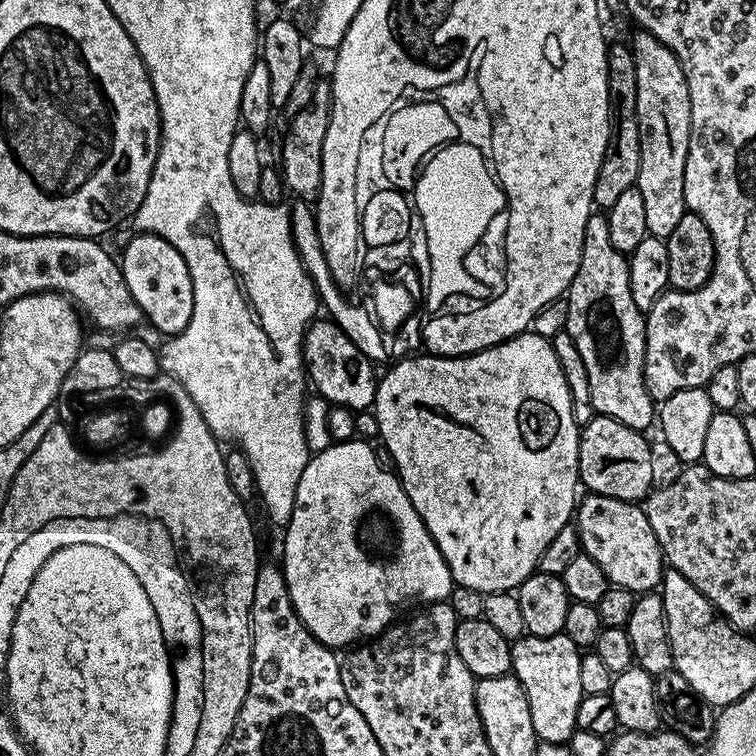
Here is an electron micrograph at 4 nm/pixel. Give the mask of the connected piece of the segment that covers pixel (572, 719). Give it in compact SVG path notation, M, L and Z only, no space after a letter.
M558 636L520 637L512 644L512 672L522 682L526 698L530 702L530 722L534 722L537 741L568 744L576 731L578 706L584 697L578 671L582 655L570 638Z

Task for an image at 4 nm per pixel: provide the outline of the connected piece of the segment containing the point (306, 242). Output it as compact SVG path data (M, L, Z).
M296 200L293 205L288 208L288 217L290 218L290 230L294 238L294 246L298 250L298 258L304 269L310 274L312 285L316 288L316 294L323 311L324 308L328 311L325 313L336 321L337 326L346 334L346 338L350 338L350 342L354 342L354 346L358 346L358 350L362 350L362 354L366 354L366 358L377 365L384 363L387 365L389 362L405 359L413 350L419 349L422 340L416 334L403 335L398 338L382 338L380 330L374 326L374 318L366 315L365 305L363 303L351 304L344 297L347 295L334 282L334 278L326 266L326 257L322 255L322 242L318 242L318 226L316 225L313 205L307 200Z

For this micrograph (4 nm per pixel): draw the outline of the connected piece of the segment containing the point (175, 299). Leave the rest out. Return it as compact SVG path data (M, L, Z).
M149 232L133 237L124 248L124 257L121 255L118 260L126 286L134 302L138 302L145 321L149 320L158 331L165 332L165 337L177 336L190 322L190 314L194 310L196 292L190 282L190 270L182 254L178 254L166 238L158 238Z

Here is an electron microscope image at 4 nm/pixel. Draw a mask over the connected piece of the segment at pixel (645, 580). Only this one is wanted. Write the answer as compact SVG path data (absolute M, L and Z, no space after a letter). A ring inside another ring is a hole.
M588 494L579 501L574 513L576 533L580 536L580 547L602 566L609 585L625 588L637 594L661 587L666 571L664 551L650 530L643 507L630 500L619 500L609 496Z

